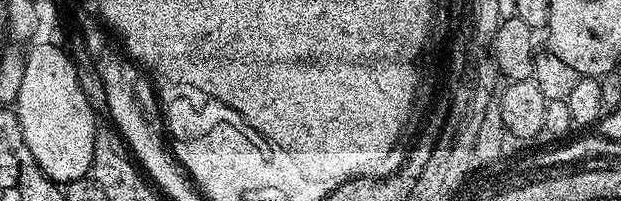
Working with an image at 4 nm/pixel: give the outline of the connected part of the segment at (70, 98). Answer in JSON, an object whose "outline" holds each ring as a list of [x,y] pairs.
{"outline":[[[34,44],[25,51],[26,67],[22,71],[23,79],[16,101],[16,113],[28,152],[32,152],[38,167],[59,184],[80,180],[90,174],[96,132],[100,129],[99,123],[94,123],[94,110],[86,99],[86,90],[78,79],[78,70],[64,51],[62,46],[52,44]]]}

